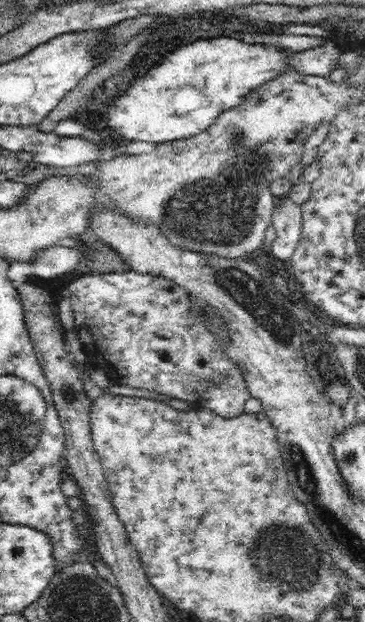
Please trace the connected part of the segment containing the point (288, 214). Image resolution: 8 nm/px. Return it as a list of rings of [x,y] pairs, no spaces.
[[[289,195],[282,196],[274,206],[271,220],[276,230],[276,237],[272,241],[271,251],[279,259],[292,257],[302,231],[301,207]]]

